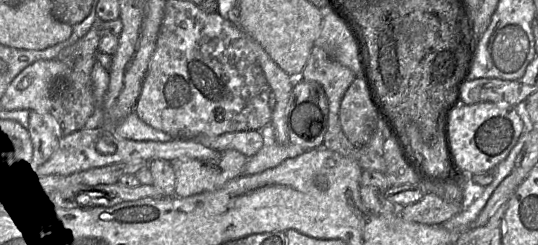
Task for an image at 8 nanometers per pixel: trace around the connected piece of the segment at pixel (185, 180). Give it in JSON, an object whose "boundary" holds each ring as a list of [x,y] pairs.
{"boundary":[[[237,150],[222,151],[210,161],[174,160],[171,162],[175,174],[174,195],[189,197],[216,190],[243,174],[247,160]]]}

